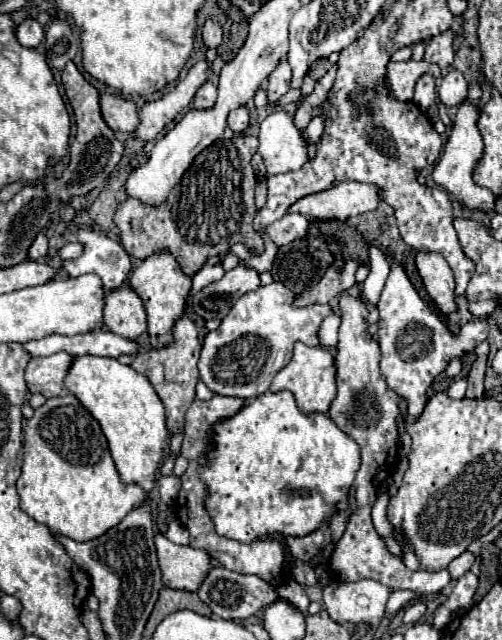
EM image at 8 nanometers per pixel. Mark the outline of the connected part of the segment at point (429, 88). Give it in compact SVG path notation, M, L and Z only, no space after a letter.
M424 75L418 79L416 91L414 91L414 103L420 109L428 109L434 103L434 97L436 97L436 85L434 83L436 81L430 75Z

